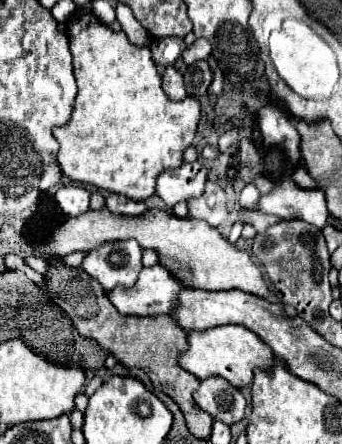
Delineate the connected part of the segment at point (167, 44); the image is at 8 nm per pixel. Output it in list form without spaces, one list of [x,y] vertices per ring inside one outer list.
[[[161,38],[161,40],[151,42],[151,46],[149,46],[153,62],[163,66],[163,68],[173,66],[175,60],[183,54],[185,48],[187,46],[185,46],[185,42],[181,38]]]

